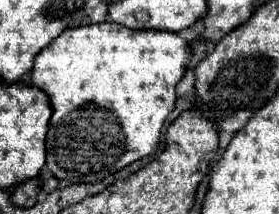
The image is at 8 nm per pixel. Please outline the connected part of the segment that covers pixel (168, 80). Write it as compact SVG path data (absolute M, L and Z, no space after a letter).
M117 23L83 25L63 31L55 43L49 43L37 57L29 75L31 85L49 95L53 117L47 133L47 171L61 183L95 183L125 165L157 151L161 127L175 109L177 83L191 63L189 41L179 33L143 29L131 31Z

